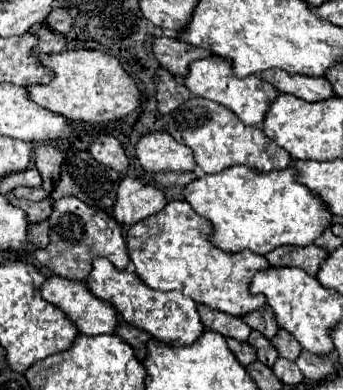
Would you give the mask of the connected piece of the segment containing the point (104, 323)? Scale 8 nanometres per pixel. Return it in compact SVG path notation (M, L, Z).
M52 276L40 288L42 296L58 306L86 336L114 334L118 326L118 312L100 298L94 298L84 282Z

